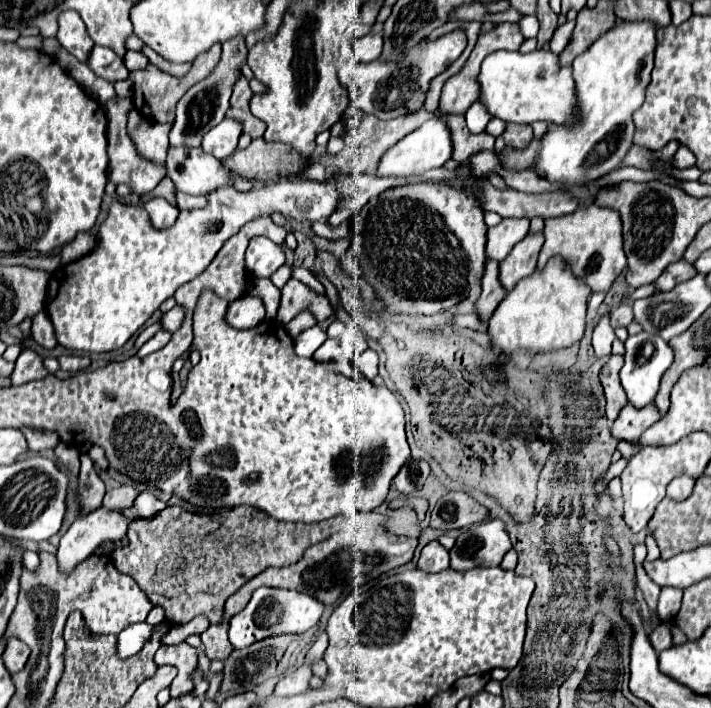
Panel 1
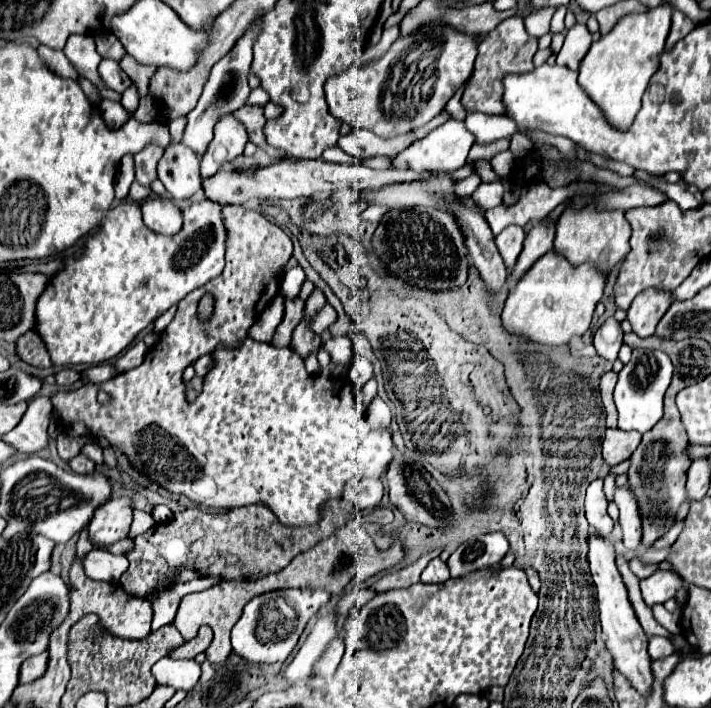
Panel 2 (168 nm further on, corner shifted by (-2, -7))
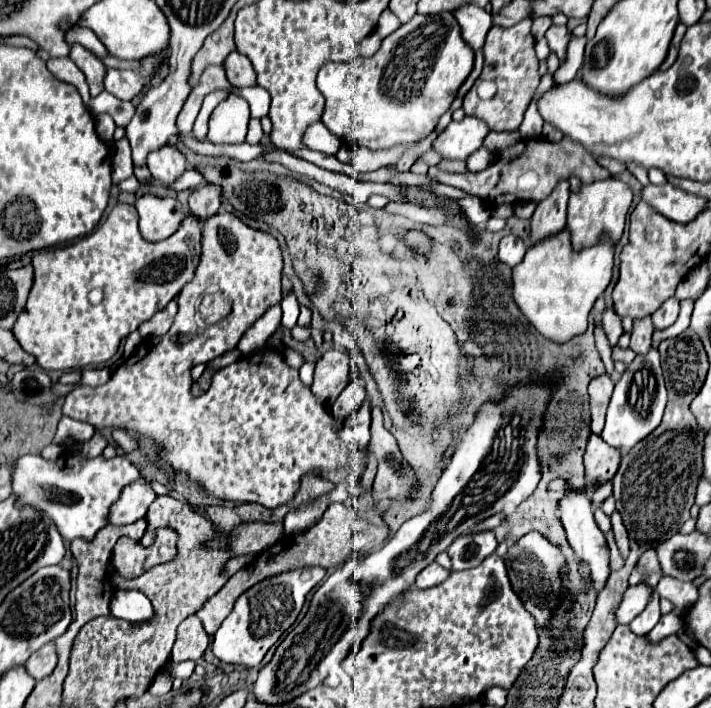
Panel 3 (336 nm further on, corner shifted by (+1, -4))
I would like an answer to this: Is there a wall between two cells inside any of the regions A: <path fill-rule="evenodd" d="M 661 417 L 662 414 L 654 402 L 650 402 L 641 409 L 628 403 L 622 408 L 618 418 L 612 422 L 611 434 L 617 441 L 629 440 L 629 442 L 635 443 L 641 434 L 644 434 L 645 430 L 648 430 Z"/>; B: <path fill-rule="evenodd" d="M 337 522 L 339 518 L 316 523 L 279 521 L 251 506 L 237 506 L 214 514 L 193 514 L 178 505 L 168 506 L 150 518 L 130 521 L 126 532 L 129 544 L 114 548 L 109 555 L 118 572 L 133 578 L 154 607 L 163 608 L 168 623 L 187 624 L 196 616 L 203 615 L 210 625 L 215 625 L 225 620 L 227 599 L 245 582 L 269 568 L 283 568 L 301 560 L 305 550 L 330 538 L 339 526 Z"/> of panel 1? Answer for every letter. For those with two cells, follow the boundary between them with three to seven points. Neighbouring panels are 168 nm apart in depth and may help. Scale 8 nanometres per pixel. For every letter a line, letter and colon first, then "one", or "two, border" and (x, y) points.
A: one
B: one

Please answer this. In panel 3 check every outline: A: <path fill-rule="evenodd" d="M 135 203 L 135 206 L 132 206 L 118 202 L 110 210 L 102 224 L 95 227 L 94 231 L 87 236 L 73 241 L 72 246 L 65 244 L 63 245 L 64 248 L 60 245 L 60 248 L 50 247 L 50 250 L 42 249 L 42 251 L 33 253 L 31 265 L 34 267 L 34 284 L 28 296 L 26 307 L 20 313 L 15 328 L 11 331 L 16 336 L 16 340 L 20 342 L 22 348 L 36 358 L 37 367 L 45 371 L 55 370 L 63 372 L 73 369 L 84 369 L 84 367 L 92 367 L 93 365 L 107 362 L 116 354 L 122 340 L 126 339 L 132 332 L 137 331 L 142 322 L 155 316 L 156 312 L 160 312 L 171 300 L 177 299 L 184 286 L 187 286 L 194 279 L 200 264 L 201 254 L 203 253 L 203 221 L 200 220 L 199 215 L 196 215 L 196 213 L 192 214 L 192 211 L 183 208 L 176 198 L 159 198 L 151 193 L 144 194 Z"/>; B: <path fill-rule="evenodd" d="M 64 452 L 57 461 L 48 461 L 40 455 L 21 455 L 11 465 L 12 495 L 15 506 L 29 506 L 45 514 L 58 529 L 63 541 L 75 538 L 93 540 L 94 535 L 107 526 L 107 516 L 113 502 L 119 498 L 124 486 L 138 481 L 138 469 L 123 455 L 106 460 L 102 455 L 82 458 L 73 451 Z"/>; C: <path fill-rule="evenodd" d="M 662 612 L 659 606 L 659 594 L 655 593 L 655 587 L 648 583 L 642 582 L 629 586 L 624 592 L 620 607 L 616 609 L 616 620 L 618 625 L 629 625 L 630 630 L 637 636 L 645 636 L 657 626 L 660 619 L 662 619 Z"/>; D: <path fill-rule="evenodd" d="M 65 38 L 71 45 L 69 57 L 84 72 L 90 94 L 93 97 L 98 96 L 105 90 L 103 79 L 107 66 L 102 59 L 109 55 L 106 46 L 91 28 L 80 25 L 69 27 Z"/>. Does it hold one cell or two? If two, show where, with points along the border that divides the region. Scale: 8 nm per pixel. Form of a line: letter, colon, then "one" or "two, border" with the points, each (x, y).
A: two, border (135, 206), (138, 229), (149, 241), (168, 237), (178, 227), (186, 209)
B: one
C: two, border (655, 593), (643, 609), (629, 624)
D: two, border (70, 44), (80, 43), (101, 59)

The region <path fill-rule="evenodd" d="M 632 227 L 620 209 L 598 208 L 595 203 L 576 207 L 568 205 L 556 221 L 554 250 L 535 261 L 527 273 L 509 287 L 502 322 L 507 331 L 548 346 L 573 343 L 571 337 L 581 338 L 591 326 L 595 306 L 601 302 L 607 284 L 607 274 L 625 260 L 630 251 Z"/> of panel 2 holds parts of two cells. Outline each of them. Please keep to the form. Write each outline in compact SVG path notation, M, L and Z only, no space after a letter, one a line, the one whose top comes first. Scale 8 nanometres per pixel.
M595 203L584 207L568 205L556 221L554 251L565 256L571 265L592 263L608 274L628 255L631 234L632 227L620 209L598 208Z
M549 251L537 259L516 284L509 287L502 312L503 325L507 331L514 335L526 337L543 345L557 347L571 344L573 335L578 335L577 338L581 338L591 326L595 306L601 302L606 284L607 274L596 265L592 263L582 263L579 266L571 265L571 262L559 252Z

